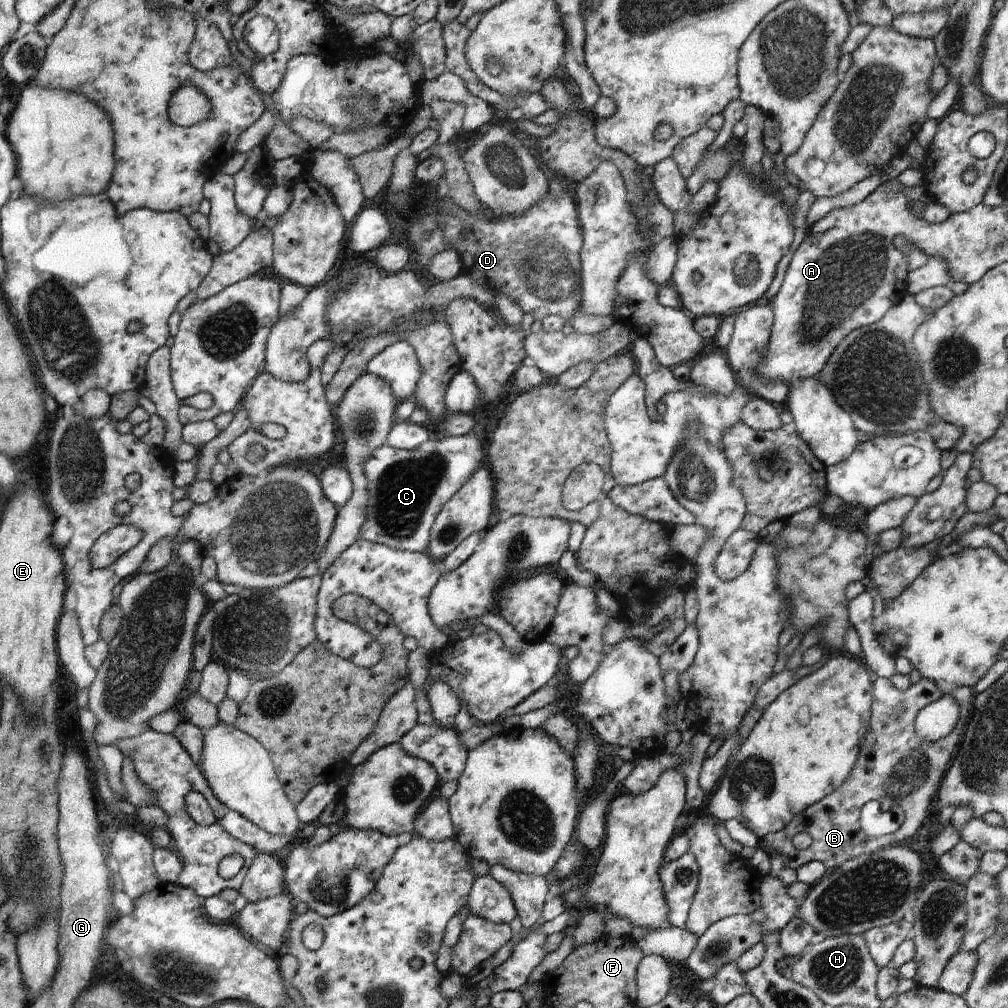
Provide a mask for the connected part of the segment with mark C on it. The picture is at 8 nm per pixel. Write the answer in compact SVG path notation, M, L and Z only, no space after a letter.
M469 432L457 437L433 436L414 450L396 450L388 445L373 450L364 465L364 472L369 482L369 499L366 505L366 520L360 529L359 538L399 551L424 553L438 513L473 473L484 466L482 460L484 452L480 439Z

